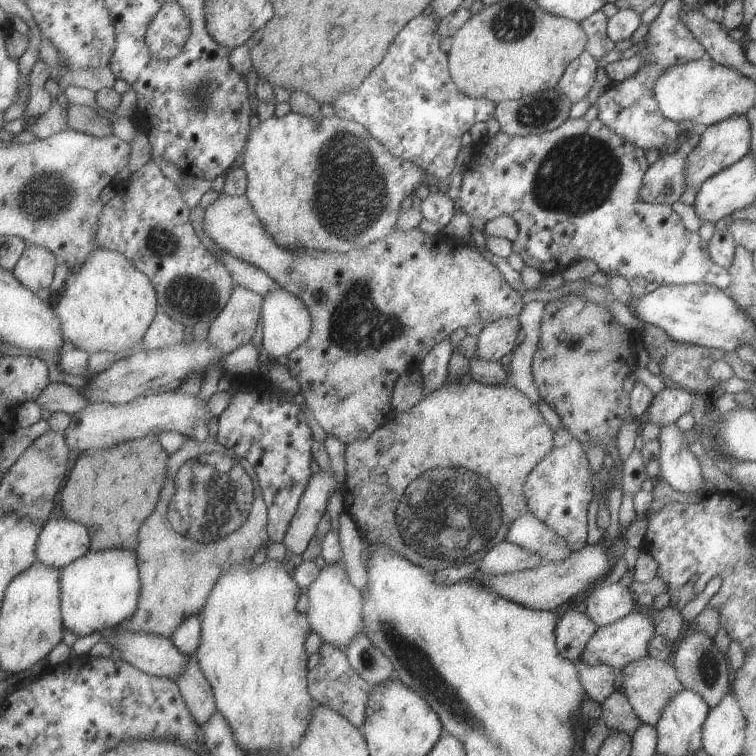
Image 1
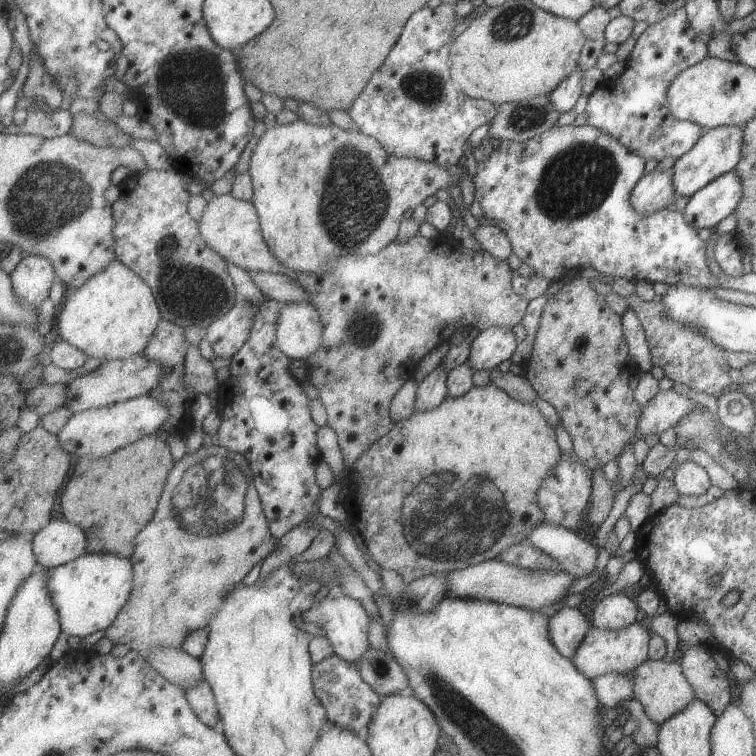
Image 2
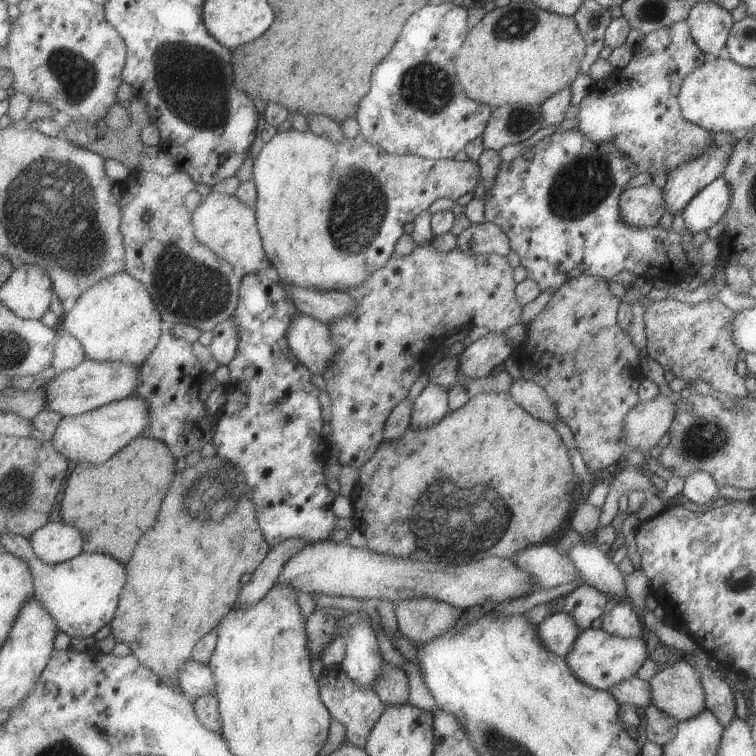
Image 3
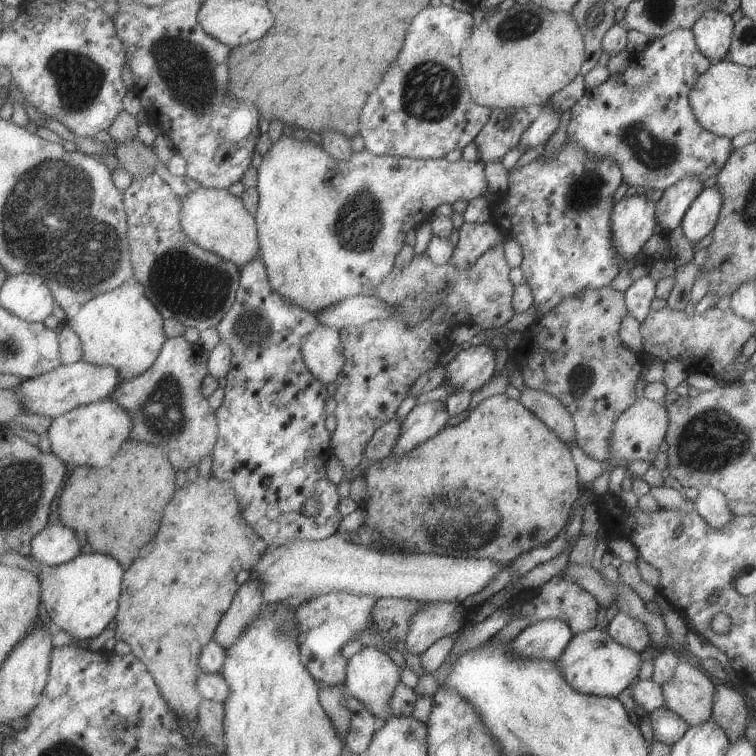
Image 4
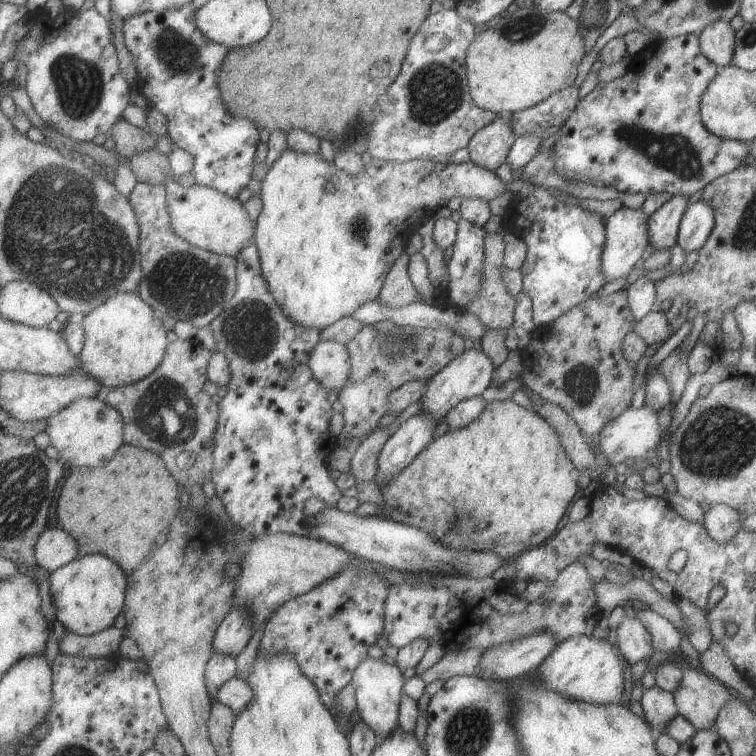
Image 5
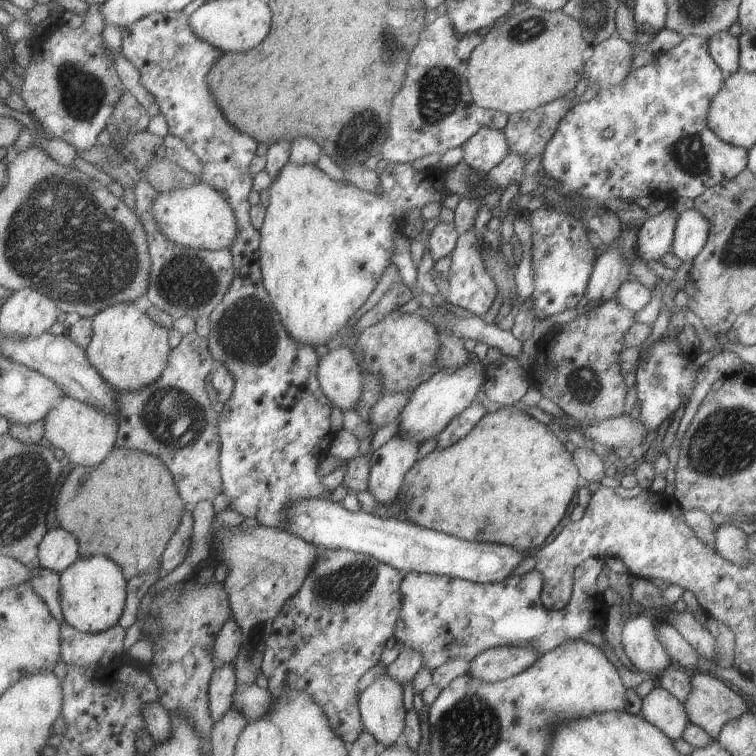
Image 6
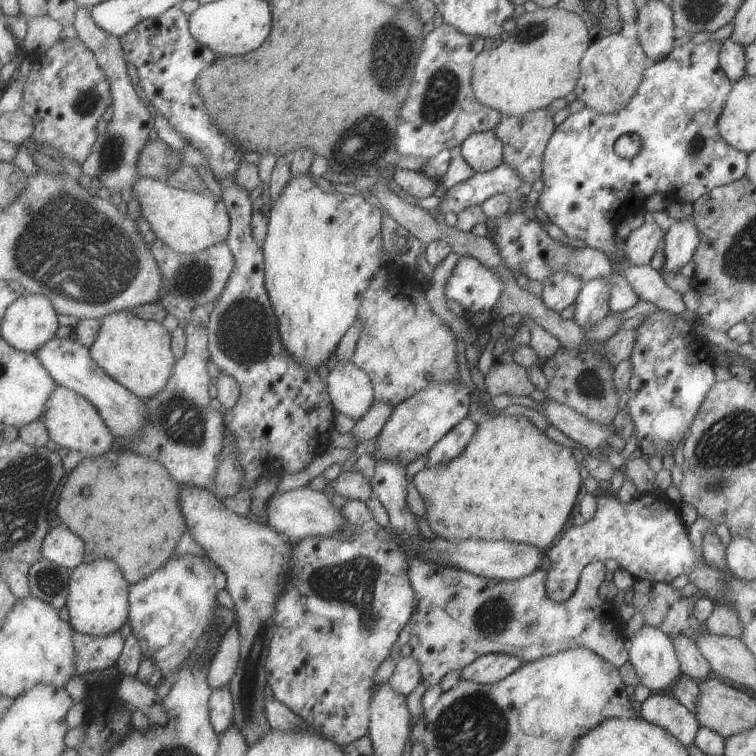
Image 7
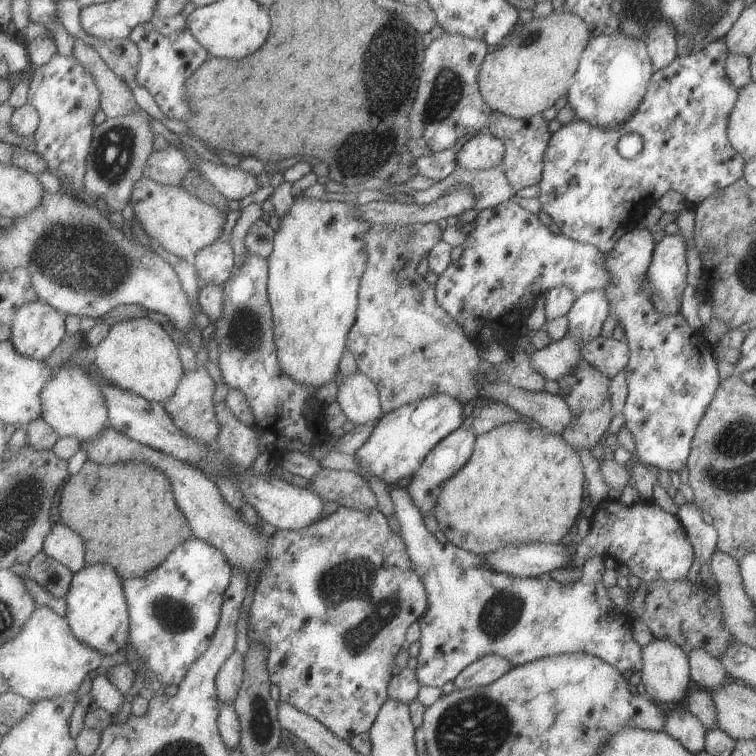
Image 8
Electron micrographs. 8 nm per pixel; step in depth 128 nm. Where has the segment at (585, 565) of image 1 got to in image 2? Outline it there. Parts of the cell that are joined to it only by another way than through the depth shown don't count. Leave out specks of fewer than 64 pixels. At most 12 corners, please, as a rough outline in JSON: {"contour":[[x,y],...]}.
{"contour":[[501,558],[455,570],[447,596],[537,611],[574,576]]}

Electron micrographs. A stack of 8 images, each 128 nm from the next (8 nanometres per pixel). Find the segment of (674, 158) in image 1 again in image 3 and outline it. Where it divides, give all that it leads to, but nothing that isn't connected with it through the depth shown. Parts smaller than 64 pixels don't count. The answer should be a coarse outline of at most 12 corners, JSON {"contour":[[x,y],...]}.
{"contour":[[652,182],[619,196],[631,227],[658,224],[665,210]]}

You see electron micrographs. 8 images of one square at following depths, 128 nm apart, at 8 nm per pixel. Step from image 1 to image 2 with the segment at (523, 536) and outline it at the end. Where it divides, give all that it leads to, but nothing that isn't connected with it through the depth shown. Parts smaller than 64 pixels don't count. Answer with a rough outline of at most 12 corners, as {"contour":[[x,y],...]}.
{"contour":[[543,521],[526,542],[574,578],[595,569],[600,549]]}

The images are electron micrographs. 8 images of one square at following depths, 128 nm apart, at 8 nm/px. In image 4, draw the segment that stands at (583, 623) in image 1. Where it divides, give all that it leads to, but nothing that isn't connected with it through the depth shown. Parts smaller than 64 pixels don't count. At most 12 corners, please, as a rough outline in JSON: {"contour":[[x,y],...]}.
{"contour":[[546,619],[511,640],[520,657],[555,661],[572,638],[564,621]]}

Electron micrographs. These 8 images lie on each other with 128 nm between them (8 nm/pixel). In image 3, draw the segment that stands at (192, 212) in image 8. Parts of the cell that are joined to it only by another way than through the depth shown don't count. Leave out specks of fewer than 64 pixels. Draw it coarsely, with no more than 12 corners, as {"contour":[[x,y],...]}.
{"contour":[[211,192],[192,216],[198,240],[241,274],[269,272],[258,214]]}

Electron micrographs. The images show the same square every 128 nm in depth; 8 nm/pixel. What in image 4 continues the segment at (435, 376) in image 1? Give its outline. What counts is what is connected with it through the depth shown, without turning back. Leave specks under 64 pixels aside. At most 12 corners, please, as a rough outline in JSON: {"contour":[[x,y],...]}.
{"contour":[[446,402],[415,405],[393,455],[440,434],[451,420]]}

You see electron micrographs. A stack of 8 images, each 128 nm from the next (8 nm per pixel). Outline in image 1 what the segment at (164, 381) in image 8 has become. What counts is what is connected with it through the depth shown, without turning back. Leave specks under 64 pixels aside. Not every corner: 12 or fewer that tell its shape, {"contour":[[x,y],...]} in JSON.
{"contour":[[102,248],[54,298],[70,347],[127,352],[158,313],[150,276]]}

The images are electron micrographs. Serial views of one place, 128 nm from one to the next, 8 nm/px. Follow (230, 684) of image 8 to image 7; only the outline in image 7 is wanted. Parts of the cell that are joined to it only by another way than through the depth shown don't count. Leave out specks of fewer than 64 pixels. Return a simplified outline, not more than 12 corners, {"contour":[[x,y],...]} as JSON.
{"contour":[[237,624],[228,628],[209,667],[213,688],[231,684],[241,661]]}

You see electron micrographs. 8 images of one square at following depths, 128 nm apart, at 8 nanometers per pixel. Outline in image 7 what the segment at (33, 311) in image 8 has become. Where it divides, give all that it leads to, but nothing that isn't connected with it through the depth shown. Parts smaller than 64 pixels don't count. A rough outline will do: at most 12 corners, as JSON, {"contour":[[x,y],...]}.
{"contour":[[28,293],[7,310],[2,339],[37,353],[56,338],[50,297]]}

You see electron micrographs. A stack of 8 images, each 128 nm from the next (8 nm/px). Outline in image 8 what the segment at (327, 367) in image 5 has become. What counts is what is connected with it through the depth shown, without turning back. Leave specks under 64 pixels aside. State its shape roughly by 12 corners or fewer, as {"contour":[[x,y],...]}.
{"contour":[[343,376],[336,401],[355,426],[384,416],[378,385]]}

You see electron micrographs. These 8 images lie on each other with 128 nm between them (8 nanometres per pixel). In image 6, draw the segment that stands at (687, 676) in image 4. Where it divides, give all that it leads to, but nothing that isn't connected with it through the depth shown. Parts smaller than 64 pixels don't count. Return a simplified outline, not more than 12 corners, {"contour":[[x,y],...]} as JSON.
{"contour":[[695,670],[682,704],[689,723],[716,740],[747,712],[739,694]]}

